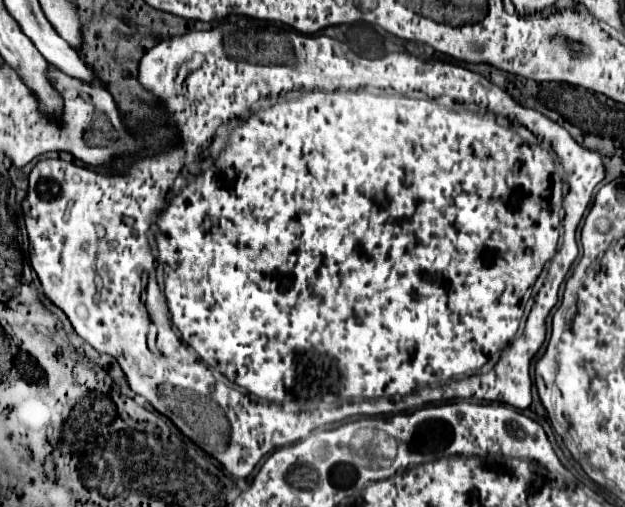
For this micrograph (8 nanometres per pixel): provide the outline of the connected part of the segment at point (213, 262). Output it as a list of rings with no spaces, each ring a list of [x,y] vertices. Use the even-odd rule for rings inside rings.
[[[225,19],[225,21],[221,21],[221,23],[219,23],[219,25],[217,25],[217,27],[215,27],[215,29],[209,29],[209,31],[189,31],[189,33],[185,33],[185,35],[179,35],[179,37],[169,37],[169,39],[167,39],[167,41],[161,41],[161,43],[159,43],[159,45],[155,45],[155,47],[151,47],[151,49],[149,49],[149,51],[147,51],[147,53],[145,53],[145,55],[143,55],[143,59],[141,59],[141,63],[139,63],[139,75],[137,75],[137,79],[139,79],[139,85],[141,85],[141,87],[143,87],[143,91],[145,91],[145,93],[147,93],[147,95],[149,95],[149,97],[151,97],[151,99],[153,99],[153,101],[157,101],[157,105],[159,105],[159,113],[157,113],[157,117],[155,117],[155,119],[153,119],[153,121],[137,121],[137,125],[135,125],[135,127],[137,127],[137,129],[139,129],[139,131],[141,131],[141,133],[143,133],[143,135],[153,135],[153,133],[155,133],[155,131],[157,131],[157,129],[161,129],[161,127],[165,127],[165,121],[167,121],[167,119],[169,119],[169,121],[171,121],[171,123],[175,123],[175,125],[177,125],[177,135],[179,135],[179,139],[177,139],[177,143],[171,143],[171,145],[169,145],[169,143],[165,143],[165,147],[159,147],[159,149],[155,149],[155,151],[149,151],[149,153],[147,153],[147,155],[141,155],[141,157],[135,157],[135,159],[133,159],[133,161],[131,161],[131,163],[129,163],[129,165],[127,165],[127,167],[125,167],[125,169],[123,169],[123,171],[119,171],[119,173],[113,173],[113,175],[111,175],[111,173],[107,173],[107,171],[103,171],[103,169],[93,169],[93,167],[85,167],[85,165],[77,165],[77,163],[69,163],[69,161],[63,161],[63,159],[59,159],[59,158],[58,158],[58,159],[45,159],[45,161],[39,161],[39,163],[37,163],[37,165],[35,165],[35,167],[33,167],[33,171],[31,171],[31,173],[29,173],[29,189],[27,189],[27,195],[25,195],[25,199],[23,199],[23,203],[21,203],[21,207],[23,207],[23,215],[25,215],[25,225],[27,225],[27,235],[29,235],[29,241],[31,241],[31,245],[33,245],[33,249],[29,249],[29,255],[31,255],[31,265],[33,265],[33,269],[35,269],[35,273],[37,273],[37,277],[39,277],[39,281],[41,281],[41,293],[43,293],[43,295],[45,295],[45,297],[47,297],[47,299],[49,299],[49,301],[51,301],[51,303],[53,303],[53,305],[57,305],[57,307],[59,307],[59,309],[61,309],[61,311],[63,311],[63,313],[65,313],[65,315],[67,315],[67,319],[69,319],[69,321],[71,321],[71,325],[73,325],[73,329],[75,329],[75,333],[77,333],[77,335],[79,335],[79,337],[81,337],[81,339],[83,339],[83,341],[85,341],[85,343],[89,343],[89,345],[91,345],[91,347],[93,347],[93,349],[95,349],[95,351],[97,351],[97,353],[105,353],[105,355],[111,355],[111,357],[113,357],[113,359],[117,359],[117,363],[119,363],[119,365],[121,365],[121,369],[123,369],[123,373],[125,373],[125,376],[126,376],[126,378],[127,378],[127,383],[129,383],[129,387],[131,387],[131,389],[133,389],[133,391],[135,391],[135,394],[137,394],[137,395],[141,395],[141,397],[145,397],[145,399],[147,399],[147,401],[149,401],[149,403],[151,403],[151,405],[153,405],[153,409],[155,409],[155,411],[159,411],[159,413],[161,413],[161,415],[165,415],[165,417],[169,417],[169,419],[171,419],[171,421],[173,421],[173,425],[175,425],[175,427],[177,427],[177,429],[179,429],[179,431],[181,431],[181,433],[185,433],[185,437],[189,437],[189,439],[191,439],[191,441],[193,441],[193,443],[195,443],[195,445],[197,445],[197,447],[201,447],[201,449],[203,449],[203,451],[205,451],[205,453],[207,453],[207,455],[211,455],[211,457],[213,457],[213,459],[217,459],[217,461],[218,461],[218,462],[219,462],[219,463],[221,463],[221,465],[223,465],[223,467],[225,467],[225,471],[227,471],[227,473],[229,473],[229,475],[231,475],[231,477],[233,477],[233,479],[235,479],[235,481],[245,481],[245,479],[247,479],[247,477],[249,477],[249,475],[251,475],[251,471],[253,471],[253,467],[255,467],[255,465],[257,465],[257,463],[259,463],[259,461],[261,461],[261,459],[263,459],[263,455],[267,455],[267,453],[269,453],[269,451],[273,451],[273,449],[279,449],[279,447],[285,447],[285,445],[293,445],[293,443],[297,443],[297,441],[301,441],[301,439],[305,439],[305,437],[307,437],[307,435],[309,435],[309,433],[311,433],[311,431],[313,431],[313,429],[317,429],[317,427],[321,427],[321,425],[327,425],[327,423],[331,423],[331,417],[321,417],[321,407],[323,407],[323,405],[331,405],[331,407],[333,407],[333,405],[337,405],[337,403],[343,403],[343,401],[347,401],[347,399],[379,399],[379,397],[381,397],[381,399],[379,399],[379,401],[349,401],[349,403],[345,403],[345,405],[339,405],[339,409],[335,409],[335,413],[343,413],[343,417],[353,417],[353,415],[381,415],[381,413],[397,413],[397,411],[405,411],[405,409],[411,409],[411,410],[412,410],[412,409],[417,409],[417,408],[420,408],[420,406],[423,406],[423,405],[424,405],[424,404],[427,404],[427,403],[430,403],[430,402],[434,402],[434,401],[441,401],[441,400],[444,400],[444,399],[477,399],[477,401],[501,401],[501,403],[507,403],[507,405],[513,405],[513,407],[515,407],[515,409],[527,409],[527,407],[529,407],[529,405],[531,405],[531,387],[533,387],[533,383],[531,383],[531,377],[529,377],[529,369],[531,369],[531,361],[533,361],[533,357],[535,357],[535,355],[537,355],[537,351],[539,351],[539,349],[541,349],[541,345],[543,345],[543,341],[545,341],[545,333],[547,333],[547,331],[545,331],[545,319],[547,319],[547,315],[549,315],[549,311],[551,311],[551,309],[553,309],[553,307],[555,307],[555,303],[557,303],[557,293],[559,293],[559,285],[561,285],[561,283],[563,283],[563,282],[564,282],[564,280],[565,280],[565,278],[566,278],[566,275],[567,275],[567,273],[568,273],[568,271],[569,271],[569,270],[570,270],[570,268],[571,268],[571,265],[573,265],[573,261],[575,261],[575,259],[577,259],[577,241],[575,241],[575,231],[577,231],[577,225],[579,225],[579,221],[581,221],[581,219],[583,219],[583,215],[585,215],[585,211],[587,211],[587,207],[589,207],[589,201],[591,201],[591,197],[593,197],[593,189],[595,189],[595,187],[597,187],[597,185],[599,185],[599,183],[601,183],[601,181],[603,181],[603,179],[605,179],[605,165],[603,165],[603,159],[601,159],[601,155],[599,155],[599,153],[595,153],[595,151],[591,151],[591,149],[587,149],[587,147],[581,147],[581,145],[577,145],[577,143],[575,143],[575,141],[573,141],[573,137],[571,137],[571,135],[569,135],[569,133],[567,133],[567,131],[565,131],[565,129],[563,129],[563,127],[559,127],[559,125],[557,125],[557,123],[553,123],[553,121],[551,121],[551,119],[549,119],[549,117],[543,117],[543,115],[541,115],[541,113],[539,113],[539,111],[533,111],[533,109],[527,109],[527,107],[523,107],[523,105],[519,105],[519,103],[517,103],[517,101],[515,101],[515,99],[513,99],[513,97],[511,97],[511,95],[509,95],[509,93],[507,93],[507,91],[505,91],[505,89],[501,89],[501,87],[497,87],[497,85],[493,85],[493,83],[491,83],[491,81],[487,81],[487,79],[485,79],[485,77],[483,77],[483,75],[479,75],[479,73],[473,73],[473,71],[469,71],[469,69],[465,69],[465,67],[459,67],[459,65],[457,65],[457,64],[455,64],[455,63],[454,63],[454,62],[452,62],[452,63],[451,63],[451,62],[449,62],[449,61],[446,61],[446,60],[443,60],[443,59],[440,59],[440,58],[435,58],[435,59],[430,59],[430,60],[427,60],[427,61],[426,61],[426,60],[422,60],[422,59],[420,59],[420,58],[418,58],[418,57],[415,57],[415,56],[413,56],[413,55],[411,55],[411,54],[409,54],[409,53],[407,53],[407,52],[400,52],[400,53],[397,53],[397,52],[388,52],[388,53],[387,53],[387,54],[385,54],[385,55],[383,55],[383,56],[381,56],[381,57],[377,57],[377,58],[367,58],[367,57],[364,57],[364,56],[361,56],[361,55],[358,55],[358,54],[356,54],[356,53],[353,53],[353,51],[351,51],[351,49],[349,49],[349,47],[347,47],[347,45],[345,45],[345,43],[343,43],[343,41],[339,41],[339,39],[331,39],[331,37],[327,37],[327,35],[297,35],[297,31],[293,31],[293,29],[289,29],[289,27],[283,27],[283,25],[279,25],[279,27],[267,27],[267,29],[255,29],[255,27],[245,27],[245,25],[243,25],[243,23],[235,23],[235,21],[231,21],[231,19]],[[300,87],[305,87],[305,89],[307,89],[307,93],[303,93],[303,95],[301,95],[301,97],[299,97],[299,99],[293,99],[293,101],[279,101],[279,103],[273,103],[273,105],[265,105],[265,107],[261,107],[261,109],[259,109],[259,111],[255,111],[255,113],[251,113],[251,115],[247,115],[247,117],[243,117],[243,115],[245,115],[245,113],[249,113],[249,107],[251,107],[251,105],[253,105],[253,103],[257,103],[257,101],[259,101],[259,99],[261,99],[261,97],[263,97],[263,95],[269,95],[269,93],[273,93],[273,94],[280,94],[280,93],[282,93],[282,92],[289,92],[289,91],[294,91],[294,90],[296,90],[296,89],[298,89],[298,88],[300,88]],[[311,89],[347,89],[347,91],[311,91]],[[414,91],[421,91],[421,92],[423,92],[423,93],[425,93],[425,94],[426,94],[426,95],[427,95],[427,96],[428,96],[428,97],[429,97],[429,99],[415,99],[415,97],[409,97],[409,96],[410,96],[410,94],[411,94],[411,93],[413,93],[413,92],[414,92]],[[439,95],[449,95],[449,97],[453,97],[453,99],[455,99],[455,101],[457,101],[457,103],[467,103],[467,101],[475,101],[475,103],[477,103],[477,105],[479,105],[479,109],[477,109],[477,111],[467,111],[467,109],[461,109],[461,111],[455,111],[455,109],[449,109],[449,107],[445,107],[445,105],[439,105],[439,103],[435,103],[435,101],[433,101],[433,99],[431,99],[431,98],[438,98],[438,97],[439,97]],[[495,115],[507,115],[507,117],[509,117],[509,119],[511,119],[511,121],[513,121],[513,123],[515,123],[515,125],[525,125],[525,127],[527,127],[527,129],[531,129],[531,131],[533,131],[533,133],[535,133],[535,135],[537,135],[537,137],[543,137],[543,139],[547,139],[547,141],[549,141],[549,143],[551,143],[551,147],[553,147],[553,151],[555,151],[555,153],[557,153],[557,155],[559,155],[559,161],[561,161],[561,167],[563,167],[563,173],[565,173],[565,181],[567,181],[567,185],[569,185],[569,191],[567,191],[567,195],[565,195],[565,201],[563,201],[563,173],[561,173],[561,167],[559,167],[559,161],[555,161],[555,153],[551,153],[551,149],[543,149],[543,147],[541,147],[541,145],[539,145],[539,143],[527,143],[527,141],[523,141],[523,139],[521,139],[521,137],[519,137],[519,135],[517,135],[517,131],[515,131],[515,129],[513,129],[513,127],[511,127],[511,125],[501,125],[501,123],[499,123],[499,121],[497,121],[497,119],[495,119]],[[233,117],[241,117],[241,121],[239,121],[239,123],[237,123],[237,125],[233,125],[233,127],[231,127],[231,129],[229,129],[229,133],[227,133],[227,139],[225,139],[225,143],[223,143],[223,149],[221,149],[221,153],[217,153],[217,157],[215,157],[215,163],[213,163],[213,165],[211,165],[211,167],[203,167],[203,169],[201,169],[201,163],[202,163],[202,162],[203,162],[203,161],[202,161],[202,160],[205,160],[205,159],[206,159],[206,158],[209,158],[209,157],[210,157],[210,152],[209,152],[209,151],[207,151],[207,150],[205,150],[205,148],[206,148],[206,146],[207,146],[207,143],[209,143],[209,141],[211,141],[211,139],[213,139],[213,137],[215,137],[215,127],[219,127],[219,125],[221,125],[221,123],[227,123],[227,121],[229,121],[229,119],[233,119]],[[182,171],[187,171],[187,172],[188,172],[188,173],[189,173],[189,174],[192,174],[192,175],[193,175],[193,174],[197,174],[197,175],[195,175],[195,177],[193,177],[193,179],[191,179],[191,181],[189,181],[189,183],[187,183],[187,185],[185,185],[185,187],[183,187],[183,189],[181,189],[181,193],[177,193],[177,195],[175,195],[175,197],[173,197],[173,199],[171,199],[171,201],[165,201],[165,195],[168,195],[168,193],[169,193],[169,191],[171,191],[171,190],[172,190],[172,189],[173,189],[173,183],[174,183],[174,180],[175,180],[175,177],[177,177],[177,176],[178,176],[178,175],[179,175],[179,174],[180,174],[180,173],[181,173],[181,172],[182,172]],[[561,207],[563,207],[563,209],[565,209],[565,219],[563,219],[563,223],[561,223],[561,225],[563,225],[563,227],[561,227],[561,225],[559,225],[559,211],[561,211]],[[155,217],[159,217],[159,219],[157,219],[157,229],[159,229],[159,233],[155,233],[155,239],[157,239],[157,249],[159,249],[159,261],[161,261],[161,265],[163,265],[163,271],[165,271],[165,273],[163,273],[163,281],[165,281],[165,295],[164,295],[164,293],[163,293],[163,292],[162,292],[162,291],[161,291],[161,290],[160,290],[160,289],[159,289],[159,287],[158,287],[158,284],[157,284],[157,283],[156,283],[156,280],[155,280],[155,277],[154,277],[154,272],[155,272],[155,268],[156,268],[156,266],[157,266],[157,260],[156,260],[156,257],[155,257],[155,256],[154,256],[154,254],[153,254],[153,253],[152,253],[152,249],[151,249],[151,248],[150,248],[150,245],[149,245],[149,242],[148,242],[148,240],[147,240],[147,239],[143,239],[143,250],[149,250],[149,251],[143,251],[143,257],[141,257],[141,259],[143,259],[143,272],[145,272],[145,271],[150,271],[150,272],[149,272],[149,279],[148,279],[148,283],[147,283],[147,284],[146,284],[146,285],[147,285],[147,286],[145,286],[145,289],[146,289],[146,288],[147,288],[147,296],[149,296],[149,297],[147,297],[147,299],[146,299],[146,302],[145,302],[145,303],[143,303],[143,299],[141,299],[141,295],[143,295],[143,291],[141,291],[141,289],[139,289],[139,281],[135,281],[135,229],[139,229],[139,225],[153,225],[153,223],[155,223]],[[559,227],[561,227],[561,229],[563,229],[563,247],[561,247],[561,249],[559,249],[559,253],[555,253],[555,251],[557,251],[557,241],[559,241]],[[551,257],[553,257],[553,265],[551,265],[551,271],[549,271],[549,277],[547,277],[547,281],[545,281],[545,285],[543,285],[543,287],[541,287],[541,291],[539,291],[539,295],[537,295],[537,299],[535,299],[535,307],[533,307],[533,311],[531,311],[531,313],[529,313],[529,317],[527,317],[527,325],[525,325],[525,335],[523,335],[523,341],[513,341],[513,337],[515,337],[515,335],[517,335],[517,331],[519,331],[519,323],[521,323],[521,319],[523,319],[523,313],[525,313],[525,305],[527,305],[527,301],[529,301],[529,297],[531,297],[531,289],[533,289],[533,285],[535,285],[535,281],[537,281],[537,277],[539,277],[539,275],[541,275],[541,271],[543,271],[543,267],[545,267],[545,263],[547,263],[547,261],[551,261]],[[107,263],[111,263],[111,265],[109,265],[109,269],[107,269],[107,271],[105,271],[105,269],[103,269],[103,267],[105,267],[105,265],[107,265]],[[95,265],[99,265],[99,277],[101,277],[101,287],[99,287],[99,289],[97,289],[97,287],[95,287],[95,283],[93,283],[93,279],[95,279],[95,275],[97,275],[97,271],[95,271],[95,269],[93,269],[93,267],[95,267]],[[145,306],[146,306],[146,307],[163,307],[163,325],[161,325],[161,324],[158,324],[158,325],[159,325],[159,326],[158,326],[158,327],[160,327],[160,326],[162,326],[162,327],[163,327],[163,328],[162,328],[162,327],[161,327],[161,328],[158,328],[158,334],[157,334],[157,339],[156,339],[156,343],[155,343],[155,349],[151,349],[151,347],[149,347],[149,343],[147,343],[147,333],[149,333],[149,325],[151,325],[151,319],[149,319],[149,313],[147,313],[147,309],[145,309]],[[172,322],[173,322],[173,324],[174,324],[174,325],[175,325],[175,326],[176,326],[176,327],[177,327],[177,328],[178,328],[178,330],[179,330],[179,331],[181,331],[181,339],[183,339],[183,343],[187,343],[187,345],[189,345],[189,347],[191,347],[191,349],[193,349],[193,351],[197,351],[197,355],[199,355],[199,357],[201,357],[201,360],[200,360],[200,359],[199,359],[199,357],[195,357],[195,355],[193,355],[193,353],[191,353],[191,351],[189,351],[189,349],[187,349],[187,345],[183,345],[183,343],[182,343],[182,340],[181,340],[181,339],[180,339],[180,338],[179,338],[179,337],[178,337],[178,336],[177,336],[177,335],[176,335],[176,334],[175,334],[175,332],[174,332],[174,331],[173,331],[173,329],[172,329]],[[499,351],[501,351],[501,357],[499,357],[499,361],[497,361],[497,365],[495,365],[495,367],[493,367],[493,369],[491,369],[491,371],[489,371],[489,373],[479,373],[479,371],[481,371],[481,367],[485,367],[485,365],[487,365],[487,363],[489,363],[489,361],[491,361],[491,357],[493,357],[493,355],[495,355],[495,353],[499,353]],[[209,367],[213,367],[213,369],[215,369],[215,371],[219,371],[219,373],[221,373],[221,375],[225,375],[225,377],[227,377],[227,381],[229,381],[229,383],[233,383],[233,385],[235,385],[235,387],[237,387],[237,389],[239,389],[239,387],[241,387],[241,389],[243,389],[243,391],[223,391],[223,385],[215,385],[215,377],[213,377],[213,373],[211,373],[211,369],[209,369]],[[397,393],[399,393],[399,395],[401,395],[401,397],[403,397],[403,403],[401,403],[401,405],[397,405],[397,403],[395,403],[395,401],[391,401],[391,399],[385,399],[385,397],[393,397],[393,395],[397,395]],[[259,401],[275,401],[275,403],[277,403],[277,405],[259,405]]]

